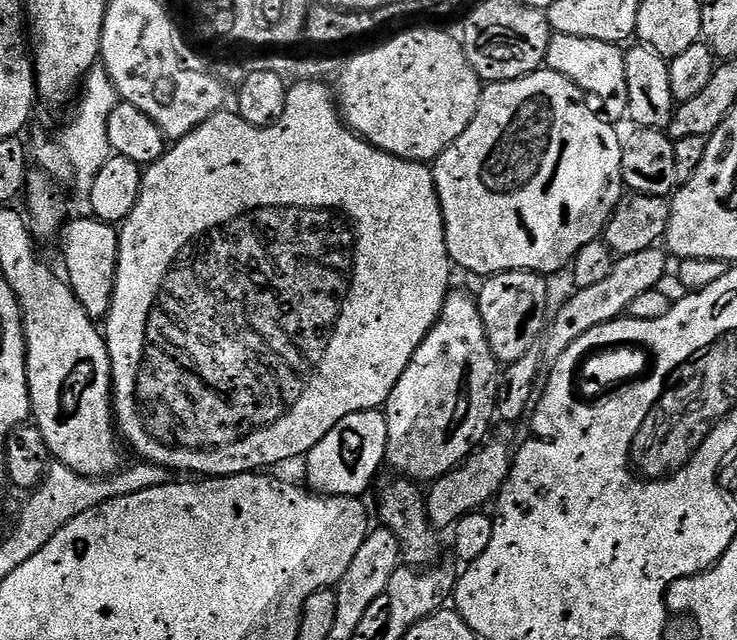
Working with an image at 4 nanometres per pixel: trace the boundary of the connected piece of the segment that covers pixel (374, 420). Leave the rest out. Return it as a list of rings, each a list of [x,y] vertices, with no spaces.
[[[371,408],[358,410],[358,414],[346,414],[346,418],[342,418],[338,426],[334,426],[334,430],[330,430],[330,434],[318,442],[318,446],[309,450],[306,457],[307,487],[321,496],[363,497],[363,492],[368,487],[372,488],[381,475],[380,467],[385,467],[387,455],[388,427],[383,411]]]

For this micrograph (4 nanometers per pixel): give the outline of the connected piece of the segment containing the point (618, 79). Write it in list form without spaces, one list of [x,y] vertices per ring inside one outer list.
[[[561,32],[550,38],[544,63],[547,71],[557,72],[574,82],[589,97],[597,96],[604,103],[602,112],[609,121],[624,120],[628,115],[628,91],[626,90],[625,49],[618,44],[598,42],[594,38],[567,36]]]

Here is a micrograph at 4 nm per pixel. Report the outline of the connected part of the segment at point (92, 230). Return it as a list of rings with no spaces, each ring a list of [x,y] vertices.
[[[85,214],[81,220],[69,219],[62,229],[59,240],[60,248],[64,251],[65,270],[63,271],[66,273],[74,298],[82,302],[82,310],[86,310],[86,314],[90,314],[92,320],[103,321],[108,315],[114,294],[120,249],[119,231],[113,225]]]

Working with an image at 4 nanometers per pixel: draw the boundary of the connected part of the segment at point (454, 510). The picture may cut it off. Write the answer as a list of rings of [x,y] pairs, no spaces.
[[[502,441],[488,442],[477,448],[460,467],[431,481],[429,488],[432,489],[426,492],[429,525],[437,530],[451,529],[466,514],[483,509],[487,500],[488,503],[495,501],[512,468],[513,455],[513,449],[508,449]]]

